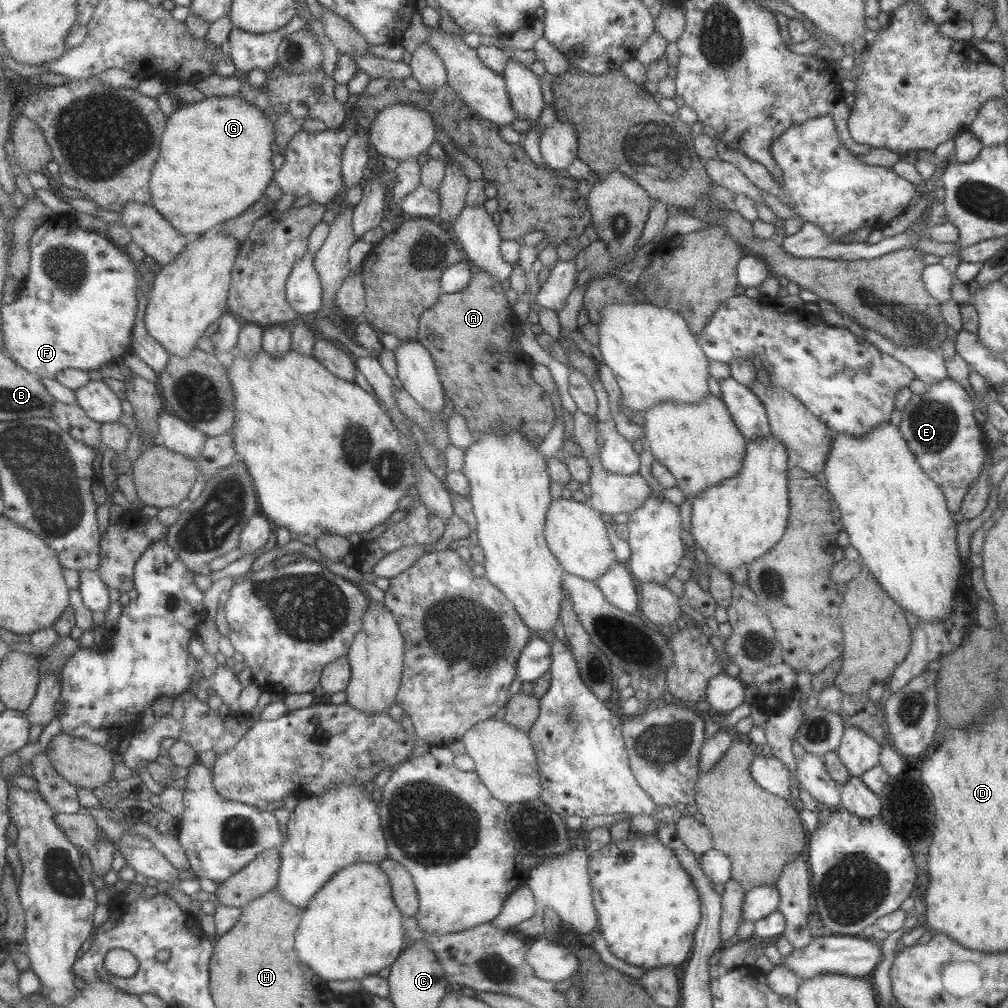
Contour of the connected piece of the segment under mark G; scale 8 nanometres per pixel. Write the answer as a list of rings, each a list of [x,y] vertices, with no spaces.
[[[236,95],[204,97],[200,101],[187,103],[166,118],[159,158],[151,170],[148,184],[151,205],[179,234],[187,238],[214,231],[224,220],[241,214],[259,200],[272,181],[272,142],[271,121],[256,104],[252,105]]]

